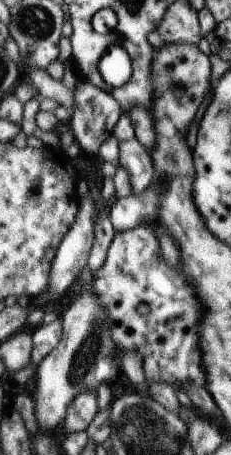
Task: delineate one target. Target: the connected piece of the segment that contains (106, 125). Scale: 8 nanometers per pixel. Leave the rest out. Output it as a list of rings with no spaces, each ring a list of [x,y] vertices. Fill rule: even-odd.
[[[82,81],[74,91],[76,105],[69,128],[83,152],[98,154],[102,144],[114,136],[118,120],[124,114],[122,104],[112,95],[112,92],[100,88],[94,82]]]

